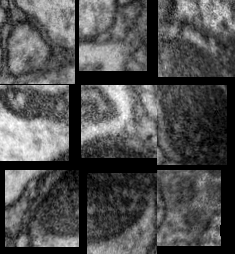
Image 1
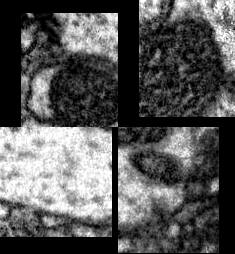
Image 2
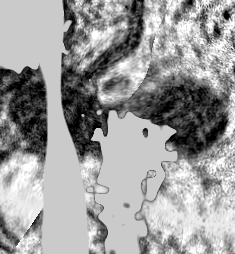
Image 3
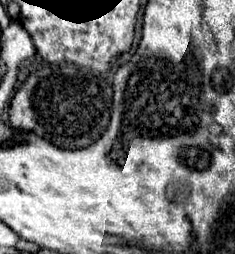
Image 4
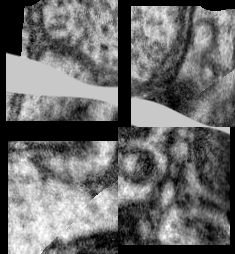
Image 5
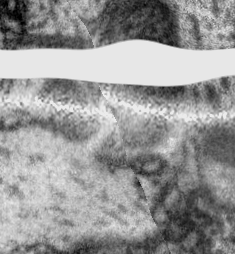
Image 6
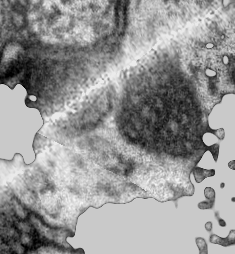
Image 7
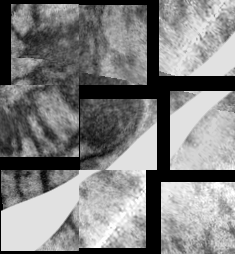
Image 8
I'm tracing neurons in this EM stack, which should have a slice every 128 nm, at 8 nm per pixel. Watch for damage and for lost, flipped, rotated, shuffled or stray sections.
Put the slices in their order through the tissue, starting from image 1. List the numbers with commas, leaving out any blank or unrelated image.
1, 5, 6, 2, 4, 7, 3, 8

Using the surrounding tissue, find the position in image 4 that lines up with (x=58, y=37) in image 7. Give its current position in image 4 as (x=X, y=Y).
(x=70, y=58)

